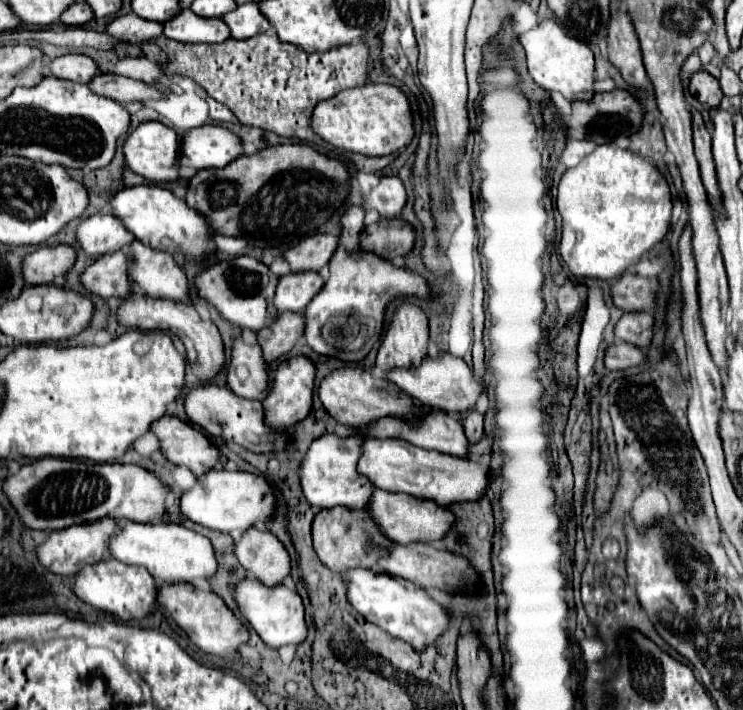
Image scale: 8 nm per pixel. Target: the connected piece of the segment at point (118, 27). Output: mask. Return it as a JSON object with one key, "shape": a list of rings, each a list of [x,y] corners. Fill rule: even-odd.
{"shape":[[[127,14],[111,20],[107,26],[107,34],[111,34],[121,42],[131,42],[133,38],[149,42],[163,36],[163,24],[139,18],[137,14]]]}

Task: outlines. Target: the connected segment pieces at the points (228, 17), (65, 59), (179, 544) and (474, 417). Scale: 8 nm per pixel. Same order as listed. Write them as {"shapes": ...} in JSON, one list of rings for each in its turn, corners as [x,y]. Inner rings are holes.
{"shapes":[[[[243,4],[237,10],[227,12],[223,16],[223,20],[231,28],[231,36],[237,40],[257,36],[257,34],[267,32],[271,28],[271,22],[259,10],[259,4]]],[[[81,54],[59,56],[49,64],[49,70],[57,78],[65,78],[65,80],[79,82],[79,84],[89,84],[99,74],[95,60],[89,56],[81,56]]],[[[121,522],[123,530],[109,542],[111,556],[125,564],[143,566],[149,574],[163,584],[193,584],[197,580],[209,580],[217,572],[215,550],[209,538],[181,526],[181,524],[139,524]]],[[[471,410],[467,416],[459,414],[457,418],[459,418],[459,422],[463,424],[465,434],[469,436],[469,440],[471,440],[471,442],[477,442],[477,440],[481,438],[481,434],[483,434],[483,414],[477,412],[477,410]]]]}

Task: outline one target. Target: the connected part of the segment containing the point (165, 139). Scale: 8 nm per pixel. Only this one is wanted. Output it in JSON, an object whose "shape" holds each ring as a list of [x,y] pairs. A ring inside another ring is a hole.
{"shape":[[[143,122],[139,124],[129,136],[123,146],[127,168],[135,174],[155,180],[155,182],[169,182],[179,180],[179,138],[177,132],[163,122]]]}

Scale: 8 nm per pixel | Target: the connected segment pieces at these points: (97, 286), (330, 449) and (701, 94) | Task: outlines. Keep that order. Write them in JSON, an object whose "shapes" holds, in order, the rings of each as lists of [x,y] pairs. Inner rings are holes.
{"shapes":[[[[119,250],[101,256],[85,270],[81,282],[87,288],[87,292],[97,294],[101,298],[111,298],[111,296],[125,298],[133,288],[133,280],[129,278],[127,252]]],[[[357,432],[343,436],[343,440],[337,434],[325,434],[311,444],[311,448],[299,468],[301,486],[303,486],[305,498],[309,500],[311,506],[317,506],[317,508],[345,506],[351,510],[367,508],[367,504],[371,502],[371,494],[375,492],[375,486],[373,486],[373,482],[369,482],[369,478],[365,478],[357,470],[357,462],[363,454],[361,438],[363,436],[361,434],[357,436]]],[[[695,72],[689,82],[689,92],[705,106],[719,108],[723,100],[723,92],[719,80],[713,78],[709,72]]]]}

